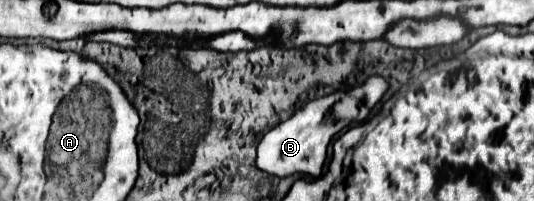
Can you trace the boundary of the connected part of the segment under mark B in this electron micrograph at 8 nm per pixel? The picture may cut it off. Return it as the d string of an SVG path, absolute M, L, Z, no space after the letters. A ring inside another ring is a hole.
M335 92L331 96L311 100L301 110L297 110L289 120L281 122L273 130L269 130L257 146L257 168L271 174L271 176L277 176L277 178L285 178L285 176L291 176L291 174L317 178L323 170L323 164L325 164L325 158L327 158L327 146L329 146L331 138L337 132L341 132L345 126L351 124L349 120L341 120L337 124L325 124L327 112L343 96L345 94Z

